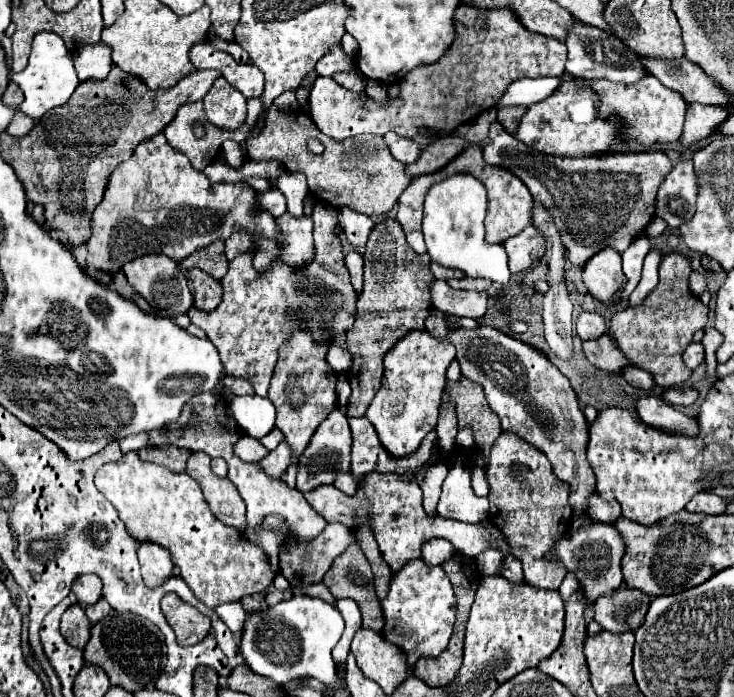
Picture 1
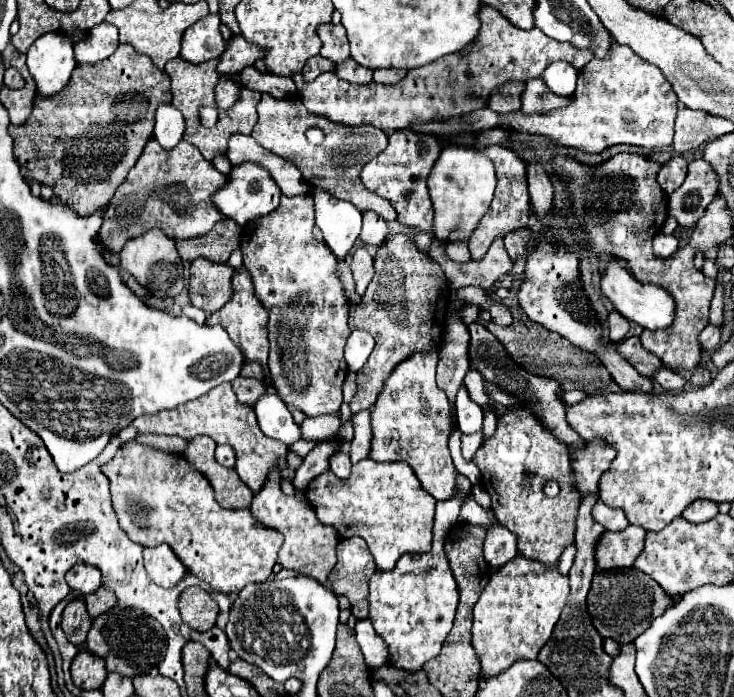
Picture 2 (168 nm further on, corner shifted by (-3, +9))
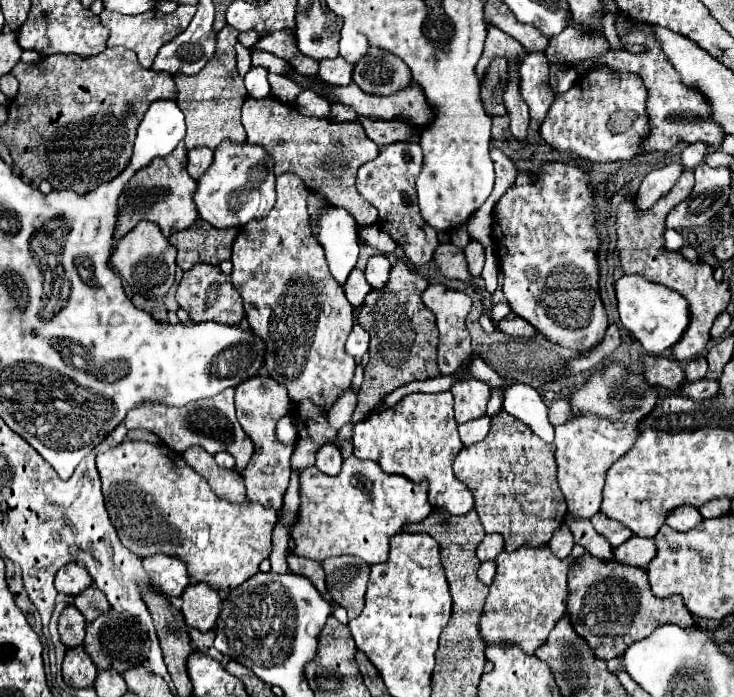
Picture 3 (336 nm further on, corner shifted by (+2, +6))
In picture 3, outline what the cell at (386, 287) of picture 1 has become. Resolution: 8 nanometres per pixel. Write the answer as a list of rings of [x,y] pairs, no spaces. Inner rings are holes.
[[[397,261],[391,269],[391,277],[385,289],[371,291],[359,313],[359,325],[371,335],[369,363],[365,365],[365,381],[359,389],[359,405],[351,417],[351,423],[365,421],[367,415],[377,409],[385,395],[411,381],[425,381],[439,375],[437,369],[437,345],[439,331],[433,313],[421,305],[421,293],[427,287],[427,279],[413,271],[405,261]]]

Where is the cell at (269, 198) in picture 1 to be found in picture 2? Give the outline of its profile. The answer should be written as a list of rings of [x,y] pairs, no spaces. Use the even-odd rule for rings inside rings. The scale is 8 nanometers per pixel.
[[[244,162],[240,166],[234,166],[234,170],[228,174],[228,184],[214,196],[214,204],[218,204],[218,210],[222,210],[224,216],[236,220],[240,226],[248,224],[254,218],[260,218],[264,214],[270,214],[272,210],[278,208],[282,198],[282,192],[274,178],[268,174],[266,168]]]

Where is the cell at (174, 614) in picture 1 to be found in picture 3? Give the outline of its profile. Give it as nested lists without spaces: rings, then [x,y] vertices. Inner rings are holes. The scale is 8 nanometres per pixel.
[[[195,583],[187,587],[181,599],[183,599],[181,611],[189,627],[199,631],[213,629],[221,609],[221,599],[215,589],[211,589],[205,583]]]

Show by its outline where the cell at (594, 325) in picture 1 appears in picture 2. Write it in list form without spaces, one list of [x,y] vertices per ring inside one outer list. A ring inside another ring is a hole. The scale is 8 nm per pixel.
[[[612,310],[608,314],[608,336],[614,342],[620,342],[628,332],[628,320],[624,316],[620,316],[616,310]]]

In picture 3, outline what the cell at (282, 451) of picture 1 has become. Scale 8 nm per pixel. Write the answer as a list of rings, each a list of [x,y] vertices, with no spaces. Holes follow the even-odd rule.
[[[347,387],[339,399],[333,403],[333,407],[329,409],[329,415],[327,415],[327,421],[329,425],[333,425],[335,429],[341,429],[345,423],[351,421],[351,415],[357,407],[357,393],[359,389],[353,389],[353,387]]]

